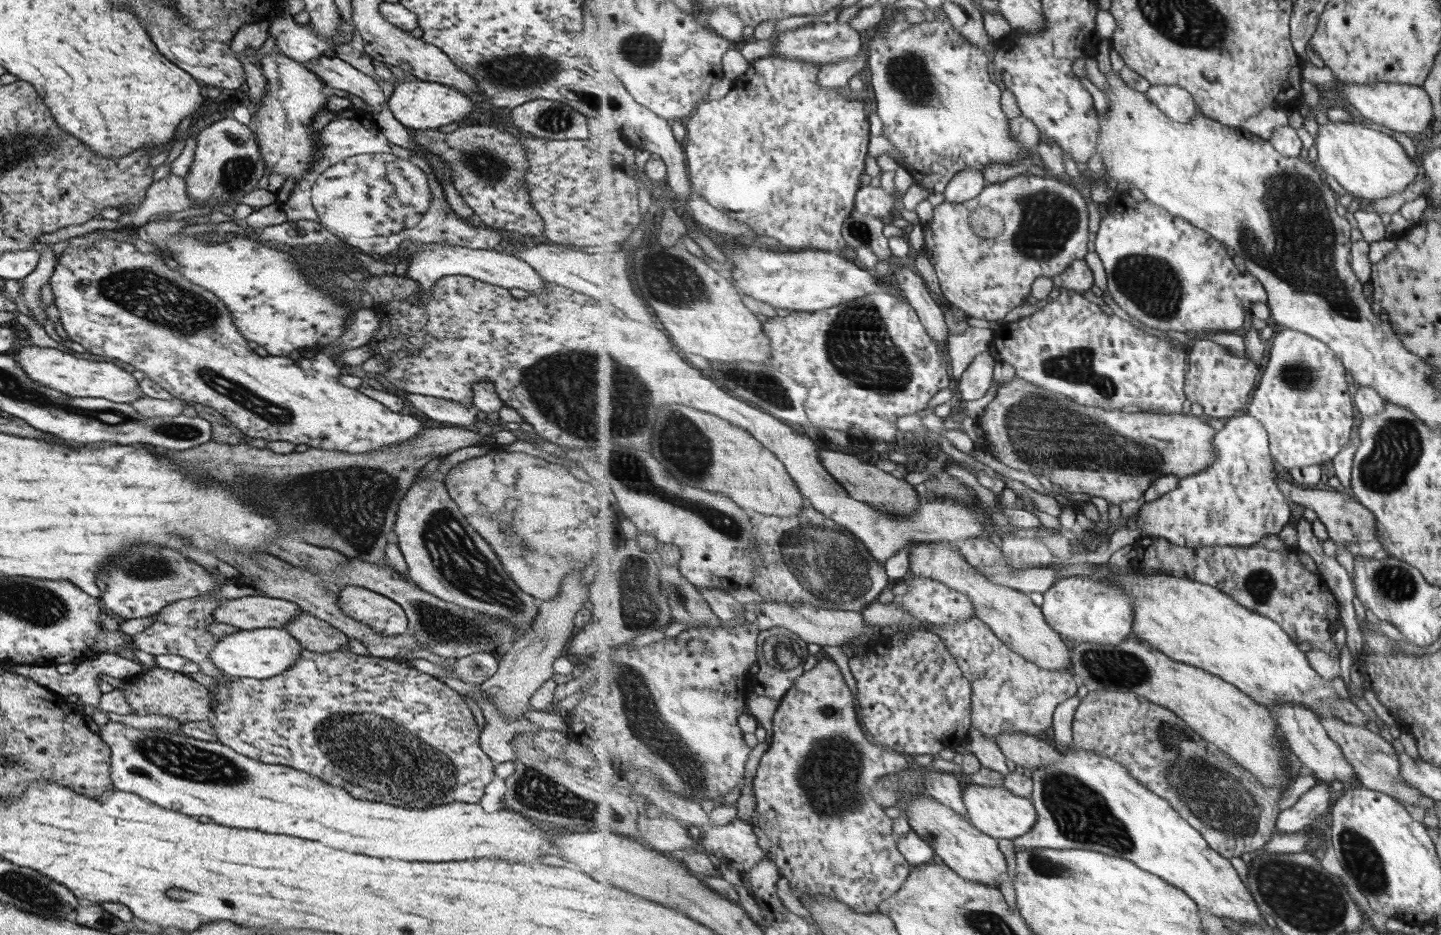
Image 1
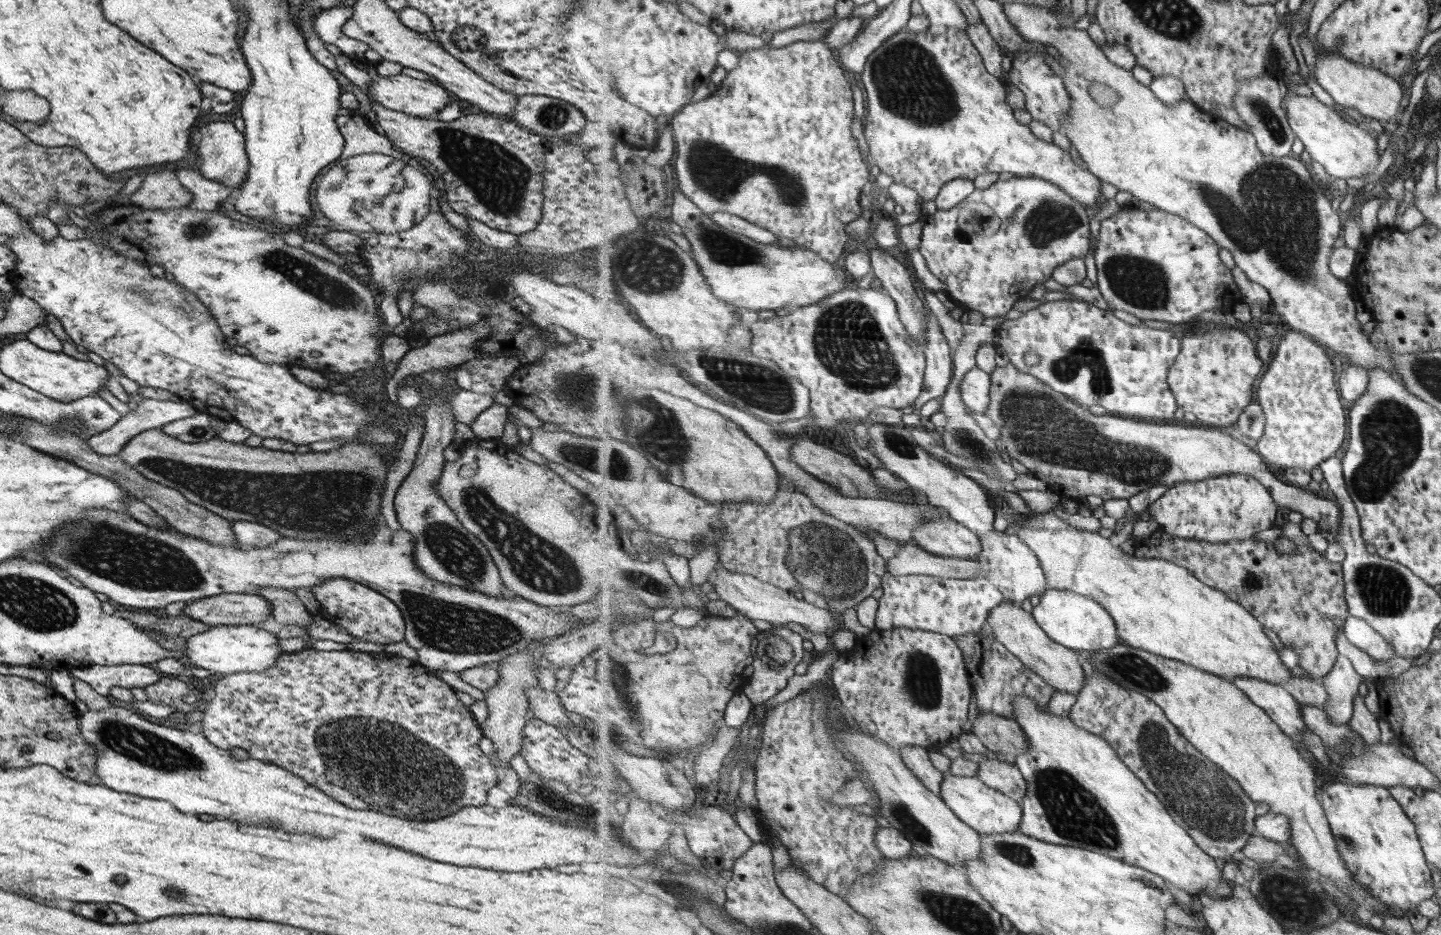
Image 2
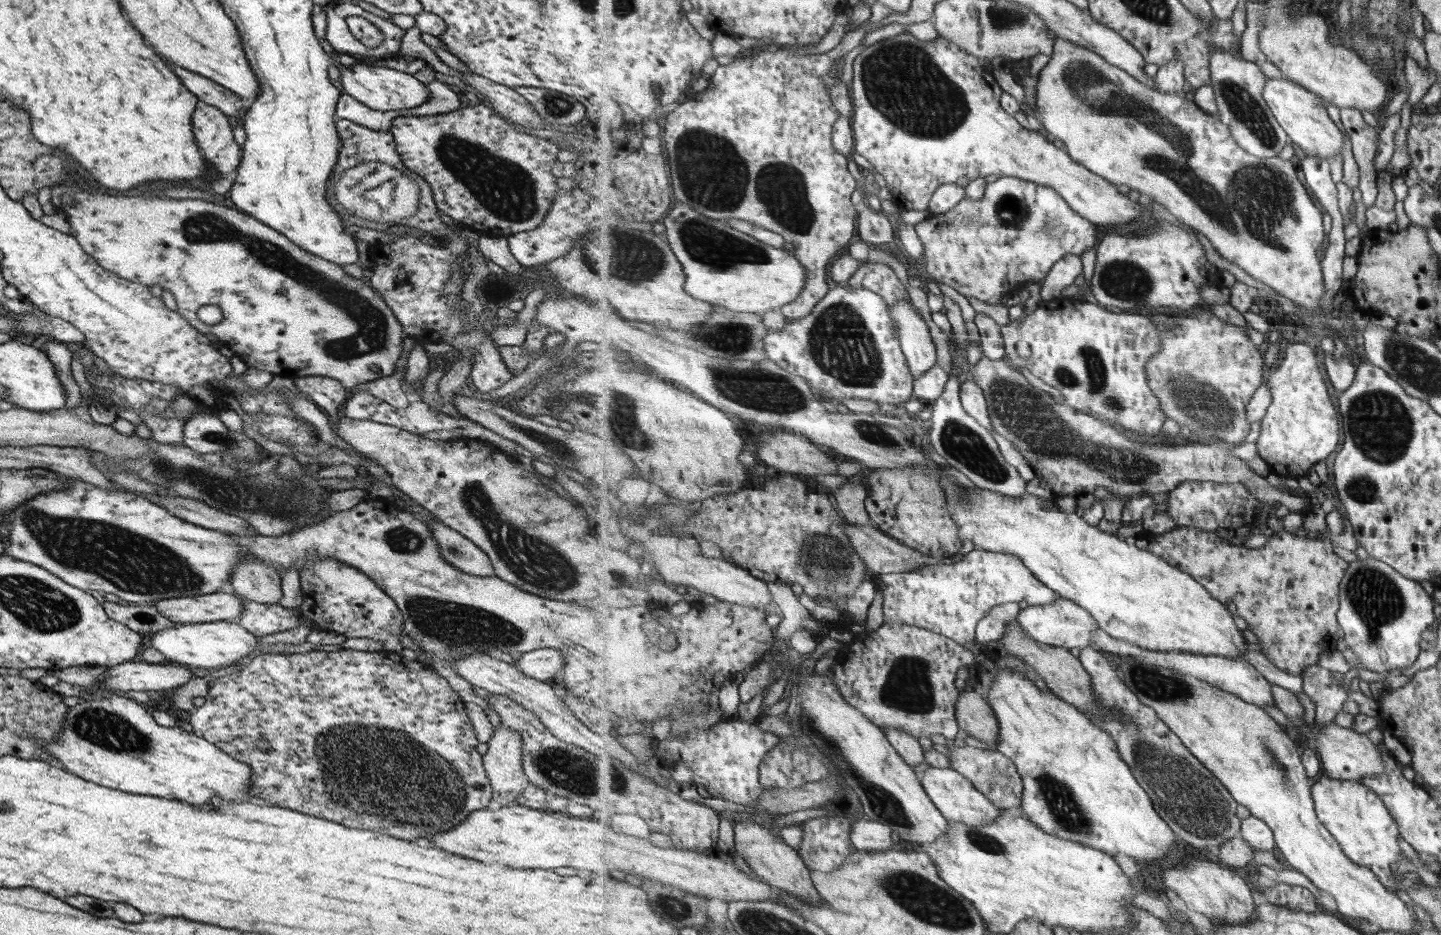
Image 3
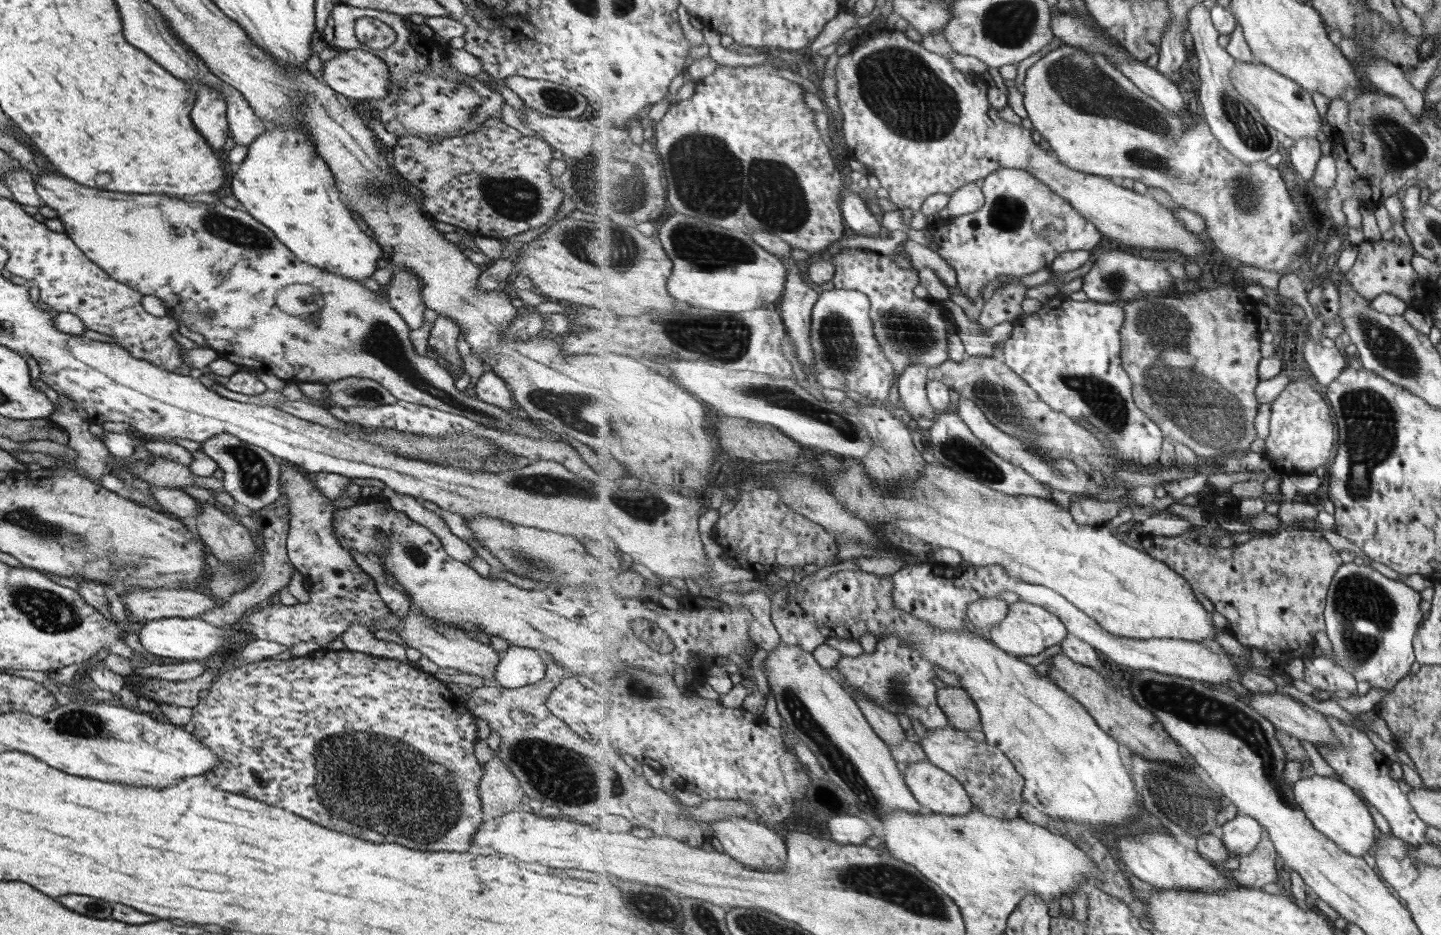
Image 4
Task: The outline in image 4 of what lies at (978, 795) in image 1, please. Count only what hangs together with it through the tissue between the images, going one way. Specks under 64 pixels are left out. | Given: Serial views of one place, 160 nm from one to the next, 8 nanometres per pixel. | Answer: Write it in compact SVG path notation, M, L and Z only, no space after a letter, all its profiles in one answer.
M929 760L909 763L904 775L924 812L964 815L976 810L963 783Z

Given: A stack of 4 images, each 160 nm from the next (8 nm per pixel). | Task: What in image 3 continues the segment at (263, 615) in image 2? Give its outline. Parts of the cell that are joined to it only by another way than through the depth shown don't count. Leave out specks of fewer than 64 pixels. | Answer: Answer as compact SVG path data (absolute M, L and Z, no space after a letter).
M219 590L193 597L167 598L150 604L155 610L177 624L197 622L237 621L241 615L241 600L233 593Z

